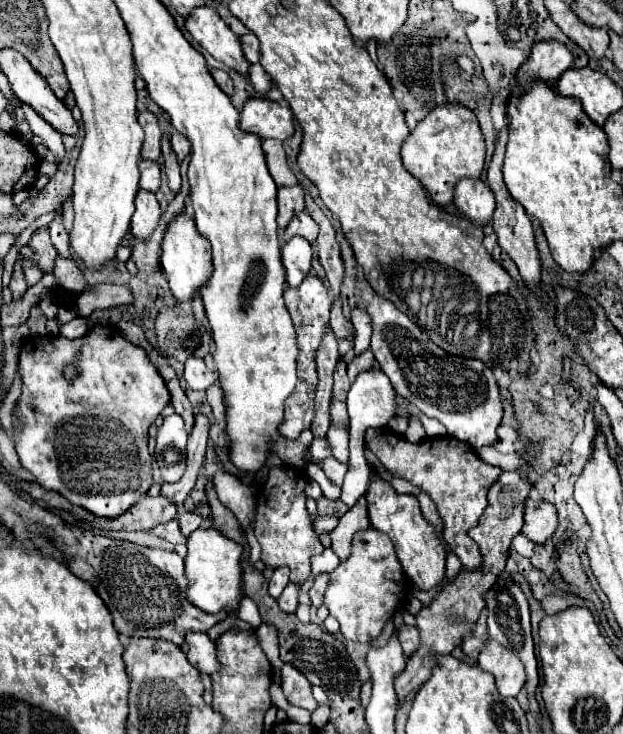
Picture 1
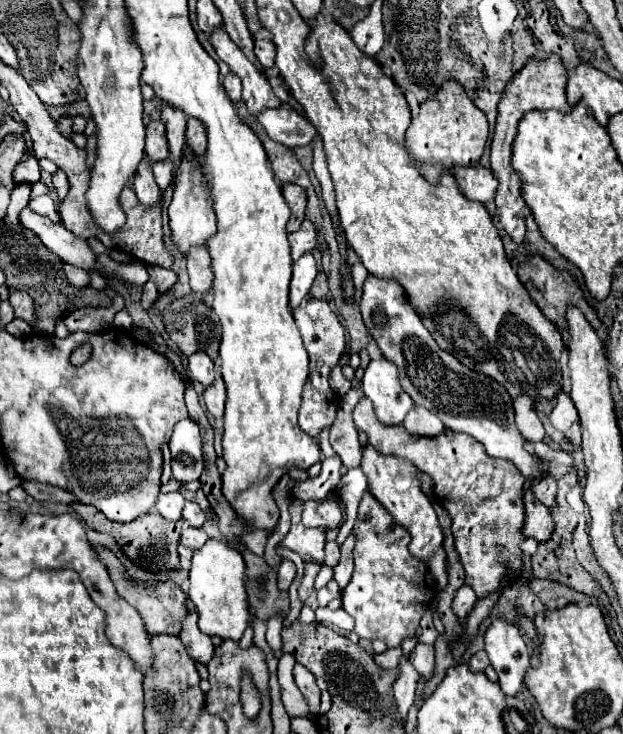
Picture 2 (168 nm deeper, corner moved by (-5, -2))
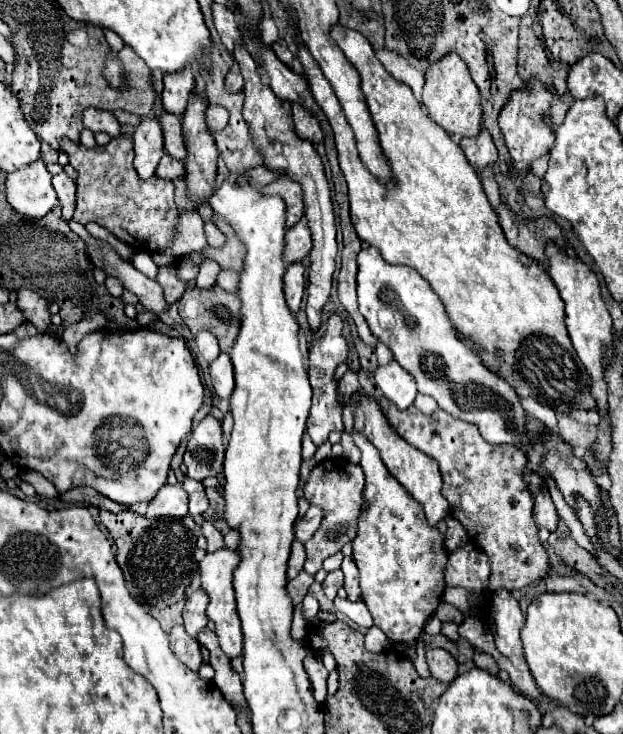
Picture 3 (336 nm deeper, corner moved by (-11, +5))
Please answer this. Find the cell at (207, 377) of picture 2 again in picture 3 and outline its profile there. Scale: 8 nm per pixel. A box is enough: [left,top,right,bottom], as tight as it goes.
[195,332,219,362]

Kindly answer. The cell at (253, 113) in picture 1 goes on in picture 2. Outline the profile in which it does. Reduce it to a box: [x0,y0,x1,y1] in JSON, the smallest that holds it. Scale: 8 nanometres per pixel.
[257,103,315,149]

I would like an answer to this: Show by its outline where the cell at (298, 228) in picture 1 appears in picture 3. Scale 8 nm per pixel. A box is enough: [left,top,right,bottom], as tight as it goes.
[283,218,311,264]

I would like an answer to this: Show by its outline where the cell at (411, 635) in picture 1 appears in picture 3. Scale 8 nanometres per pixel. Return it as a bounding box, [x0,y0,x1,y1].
[427,648,457,684]

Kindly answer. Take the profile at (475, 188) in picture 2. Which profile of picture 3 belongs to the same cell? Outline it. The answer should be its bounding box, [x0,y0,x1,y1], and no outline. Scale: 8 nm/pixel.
[459,128,497,168]

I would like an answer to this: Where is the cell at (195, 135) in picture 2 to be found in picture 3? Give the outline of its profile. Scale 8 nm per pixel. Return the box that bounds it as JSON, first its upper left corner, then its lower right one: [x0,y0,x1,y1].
[207,106,229,134]

